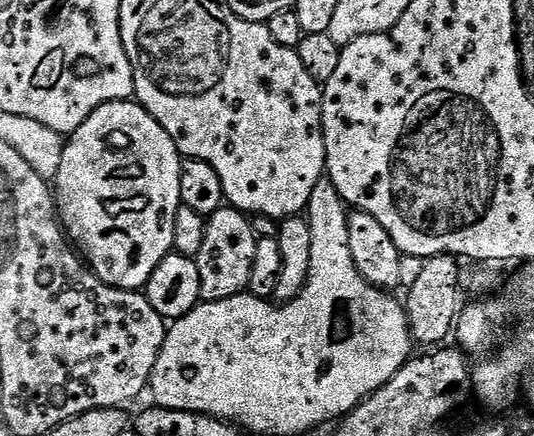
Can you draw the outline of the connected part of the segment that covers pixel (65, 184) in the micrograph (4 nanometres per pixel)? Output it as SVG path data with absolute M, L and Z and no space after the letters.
M133 99L117 100L116 102L108 102L104 106L100 106L66 140L64 158L60 158L60 170L58 171L56 181L56 207L60 223L67 237L80 249L81 255L84 257L90 271L94 275L99 276L105 284L111 284L113 288L145 289L148 278L152 278L152 270L156 270L156 266L160 266L160 262L165 256L171 255L174 247L176 210L182 207L182 199L180 198L180 170L182 169L183 159L182 153L179 152L174 144L174 139L166 133L164 126L160 126L160 122L156 122L156 118L152 118L148 114L148 110Z

